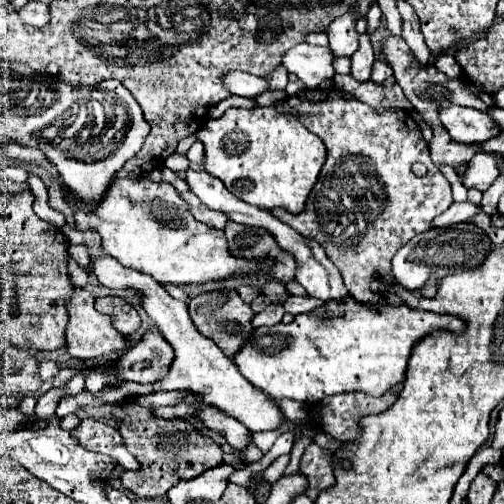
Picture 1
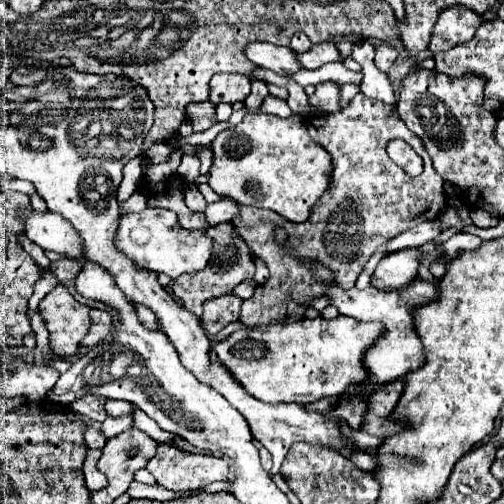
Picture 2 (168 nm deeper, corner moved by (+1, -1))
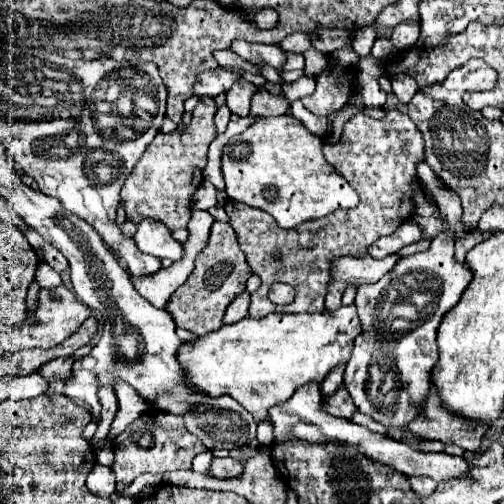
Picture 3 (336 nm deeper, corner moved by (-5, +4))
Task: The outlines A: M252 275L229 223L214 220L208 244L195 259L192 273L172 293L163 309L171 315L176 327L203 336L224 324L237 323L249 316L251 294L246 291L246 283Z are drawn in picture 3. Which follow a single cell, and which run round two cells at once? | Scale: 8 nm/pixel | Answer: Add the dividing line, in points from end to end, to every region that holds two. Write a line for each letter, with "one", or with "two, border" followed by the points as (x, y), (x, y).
A: two, border (245, 291), (241, 292), (225, 309), (222, 319), (224, 323)

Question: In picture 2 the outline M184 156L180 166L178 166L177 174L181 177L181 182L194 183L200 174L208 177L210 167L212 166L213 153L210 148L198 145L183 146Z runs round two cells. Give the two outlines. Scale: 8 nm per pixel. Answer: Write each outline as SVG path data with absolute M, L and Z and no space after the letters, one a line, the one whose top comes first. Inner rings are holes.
M187 145L187 146L183 146L183 149L185 153L195 153L195 155L198 155L201 164L199 170L201 174L208 177L213 159L213 153L210 150L210 148L206 148L204 145L203 146Z
M184 153L183 155L176 175L181 177L181 182L194 183L194 180L201 174L199 170L201 165L200 160L195 153Z

